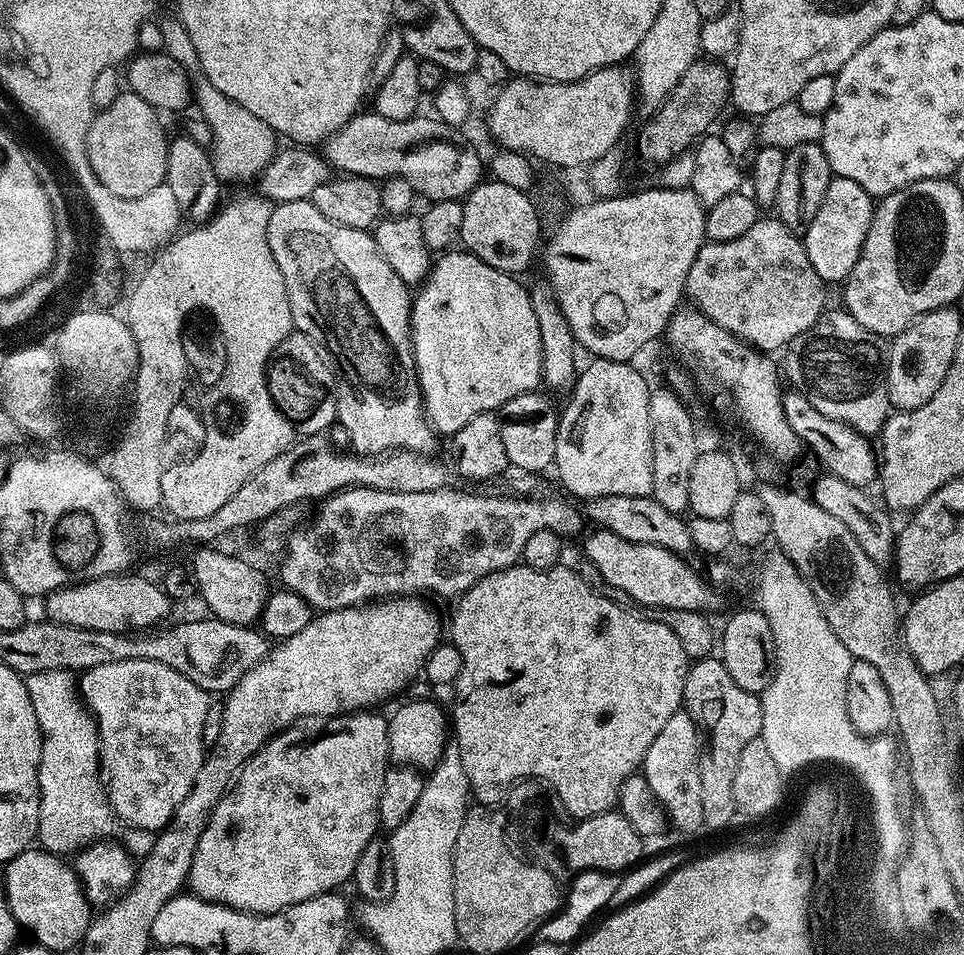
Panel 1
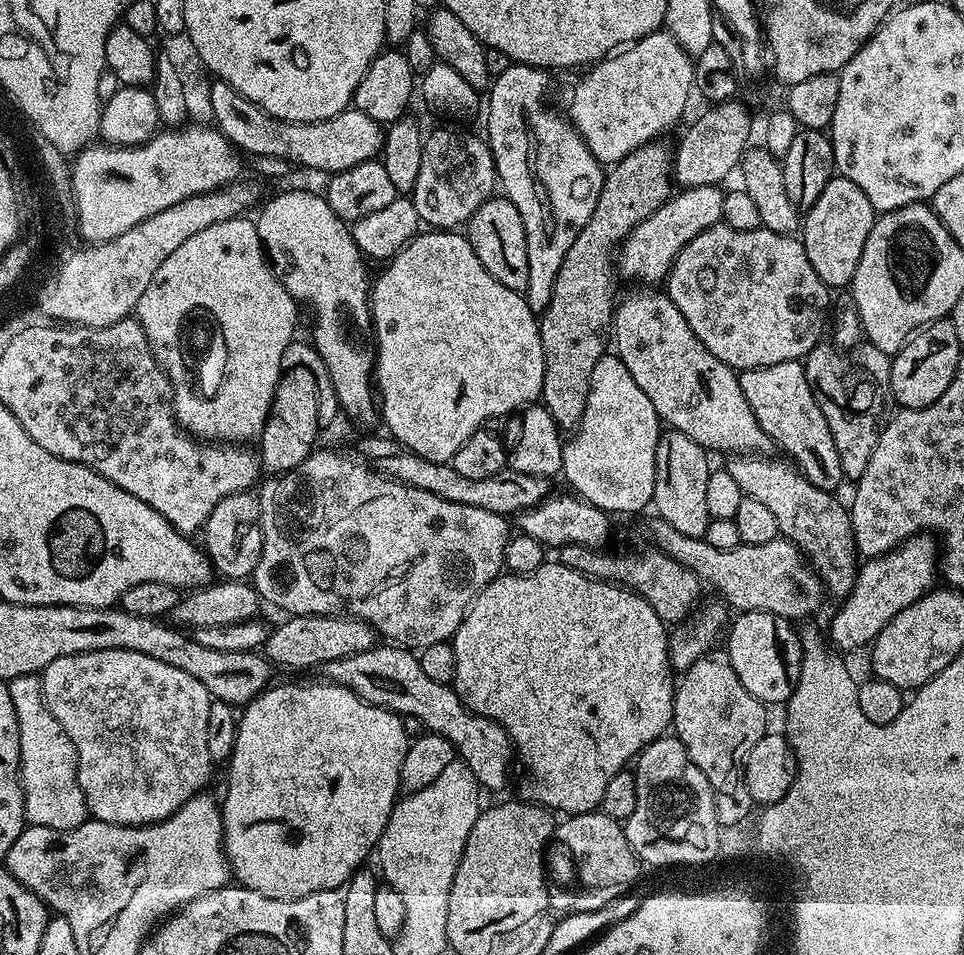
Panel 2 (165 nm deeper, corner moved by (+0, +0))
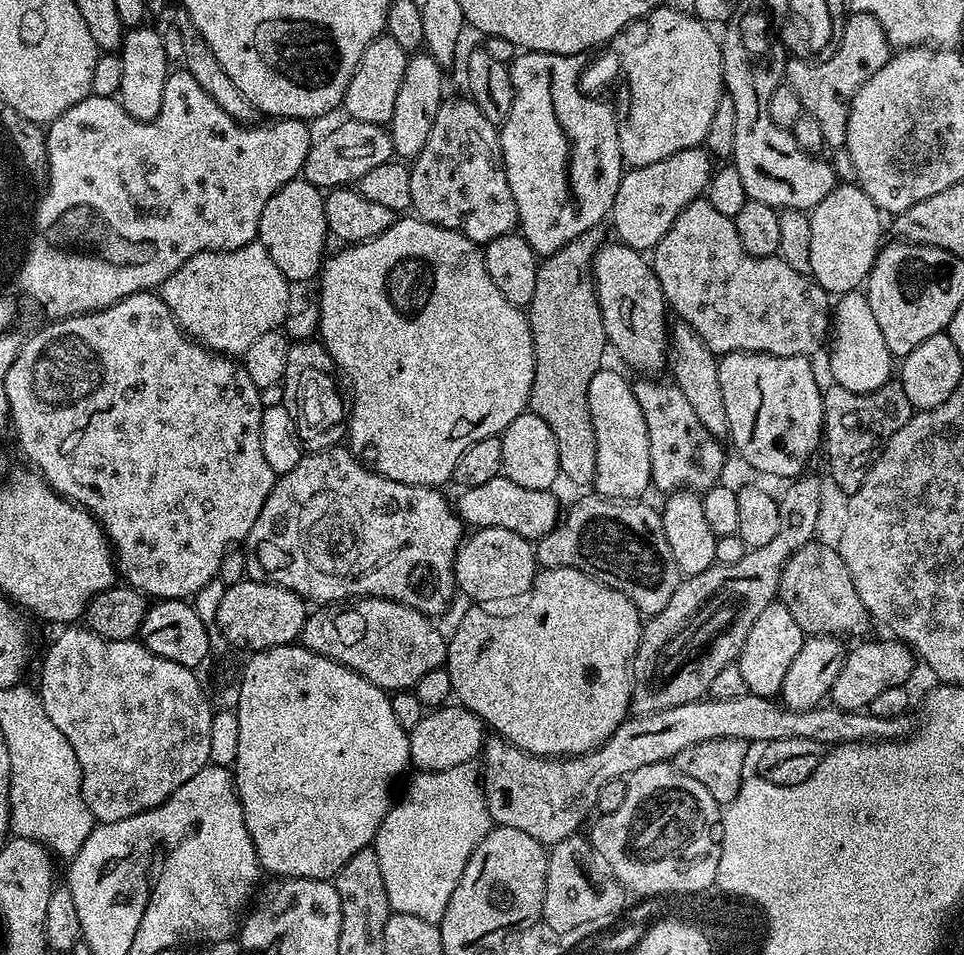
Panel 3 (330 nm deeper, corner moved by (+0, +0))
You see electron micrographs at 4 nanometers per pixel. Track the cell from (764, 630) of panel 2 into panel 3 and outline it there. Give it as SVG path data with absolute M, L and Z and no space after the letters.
M768 604L766 610L758 614L754 626L750 626L750 634L746 634L746 642L738 657L742 682L746 682L748 692L753 696L775 697L786 678L786 670L790 670L790 662L794 662L798 650L802 650L805 639L805 632L798 622L794 622L794 614L790 614L784 604Z

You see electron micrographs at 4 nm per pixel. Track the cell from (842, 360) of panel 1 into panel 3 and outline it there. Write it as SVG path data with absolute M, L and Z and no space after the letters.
M893 378L873 392L855 392L846 390L840 384L833 383L832 388L825 387L824 393L824 435L822 437L822 452L828 455L828 472L836 483L836 488L843 494L857 492L866 478L868 468L876 461L880 449L906 422L914 415L912 403L906 398L906 390L902 390L899 379Z

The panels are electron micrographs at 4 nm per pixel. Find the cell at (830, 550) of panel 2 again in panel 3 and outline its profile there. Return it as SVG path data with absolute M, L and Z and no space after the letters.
M676 322L670 328L670 372L671 379L676 387L686 394L686 402L698 414L698 422L710 434L717 438L728 436L728 423L726 422L726 401L722 399L722 386L718 383L718 357L715 352L710 351L706 342L698 338L698 334L689 324Z

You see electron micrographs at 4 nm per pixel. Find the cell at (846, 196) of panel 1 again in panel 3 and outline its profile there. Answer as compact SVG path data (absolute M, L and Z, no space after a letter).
M852 182L837 183L818 206L810 209L810 275L829 294L857 291L867 281L882 247L880 219L880 209Z

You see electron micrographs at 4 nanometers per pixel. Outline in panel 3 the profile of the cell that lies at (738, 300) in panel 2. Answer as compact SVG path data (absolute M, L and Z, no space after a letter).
M707 198L690 202L690 206L674 218L674 226L670 226L656 247L651 249L650 263L669 309L675 315L677 312L680 315L677 317L689 324L717 357L731 352L765 352L768 356L812 358L829 339L829 292L811 275L788 266L779 255L752 256L748 253L742 246L742 238L738 238L735 219L718 214Z

